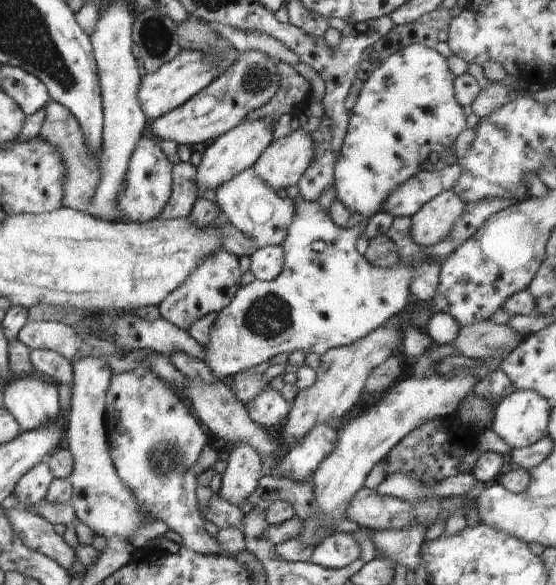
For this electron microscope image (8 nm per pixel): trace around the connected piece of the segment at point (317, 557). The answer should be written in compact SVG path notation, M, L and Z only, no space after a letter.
M331 533L314 547L310 562L328 568L344 568L361 555L359 544L353 534Z

